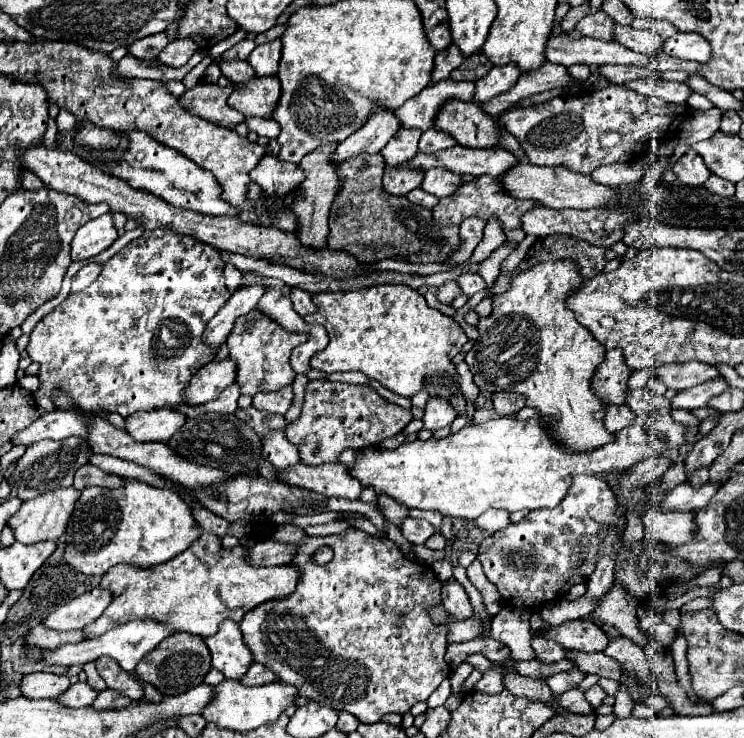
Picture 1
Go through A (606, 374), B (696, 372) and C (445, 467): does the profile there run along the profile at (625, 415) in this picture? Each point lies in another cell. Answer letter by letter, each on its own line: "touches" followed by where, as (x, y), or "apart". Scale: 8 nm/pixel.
A: touches (617, 404)
B: apart
C: touches (629, 423)

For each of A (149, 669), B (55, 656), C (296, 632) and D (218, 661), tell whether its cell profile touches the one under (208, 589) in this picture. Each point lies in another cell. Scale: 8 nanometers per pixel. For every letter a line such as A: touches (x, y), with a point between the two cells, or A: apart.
A: touches (192, 633)
B: touches (135, 620)
C: touches (276, 599)
D: touches (220, 624)

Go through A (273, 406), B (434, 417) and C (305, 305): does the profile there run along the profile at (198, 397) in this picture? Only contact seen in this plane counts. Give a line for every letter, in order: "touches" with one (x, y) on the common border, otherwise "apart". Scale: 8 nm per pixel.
A: apart
B: apart
C: apart

